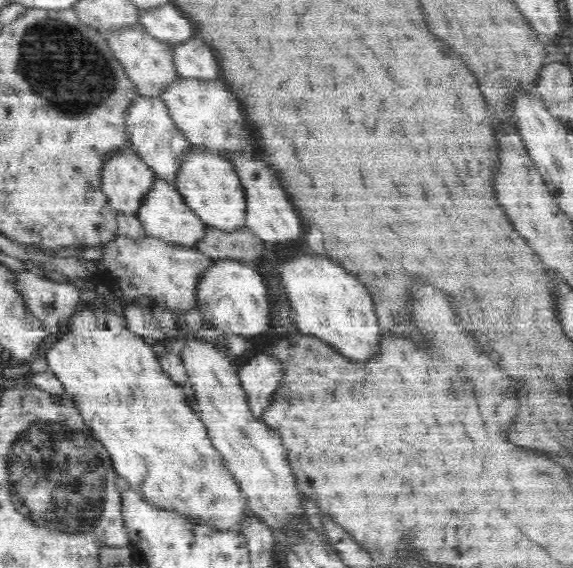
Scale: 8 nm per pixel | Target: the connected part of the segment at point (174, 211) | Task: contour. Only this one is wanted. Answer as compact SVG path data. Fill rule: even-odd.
M157 180L154 183L137 216L152 238L188 248L195 247L196 243L206 236L209 227L208 223L185 203L184 195L181 195L175 184L165 180Z

